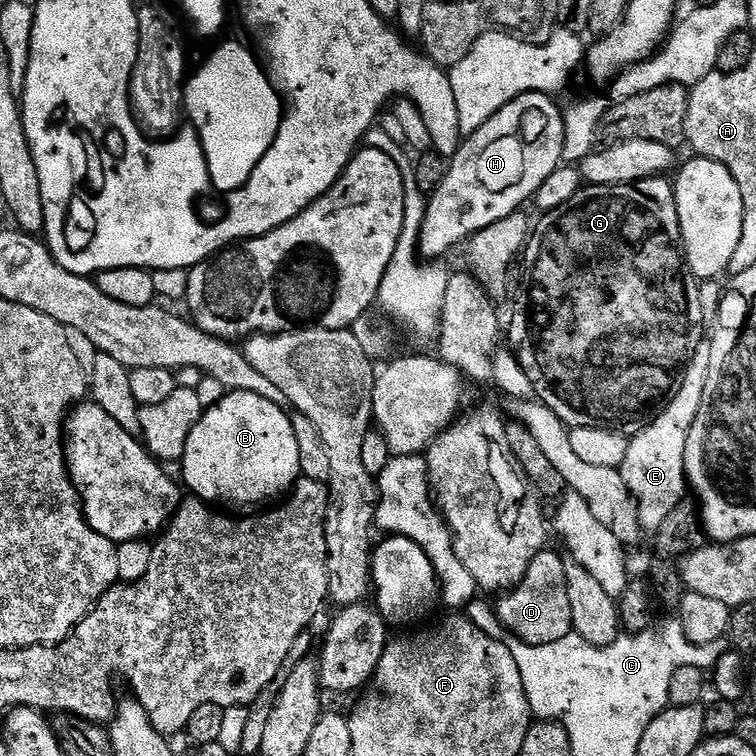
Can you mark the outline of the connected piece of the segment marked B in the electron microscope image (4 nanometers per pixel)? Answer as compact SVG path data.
M228 392L213 408L211 405L205 411L194 430L190 430L182 461L184 480L191 495L209 506L260 504L263 500L275 501L291 489L301 477L298 442L294 439L291 415L284 413L276 403L275 399L267 400L253 392Z

